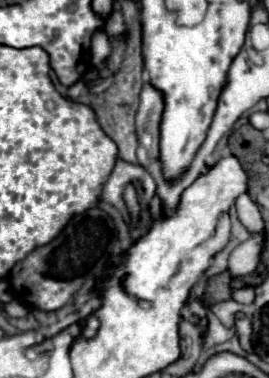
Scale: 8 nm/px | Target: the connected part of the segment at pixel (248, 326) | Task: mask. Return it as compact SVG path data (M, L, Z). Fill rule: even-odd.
M238 315L236 317L236 331L238 331L238 337L240 337L240 345L252 353L252 321L250 317L244 317L244 315Z

